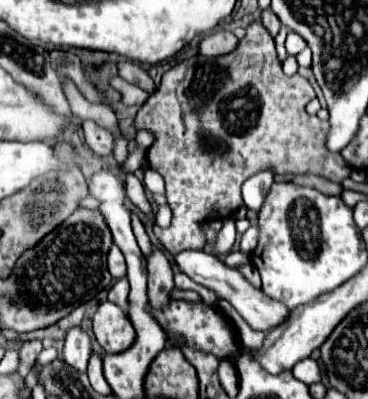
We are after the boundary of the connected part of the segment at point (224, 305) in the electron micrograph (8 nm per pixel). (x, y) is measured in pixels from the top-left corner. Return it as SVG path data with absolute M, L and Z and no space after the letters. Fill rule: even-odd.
M220 300L218 305L237 326L239 340L245 347L258 349L262 346L265 338L264 332L253 330L228 301Z

